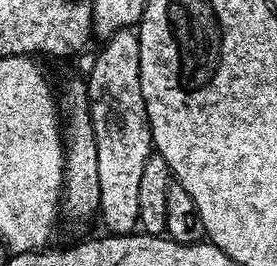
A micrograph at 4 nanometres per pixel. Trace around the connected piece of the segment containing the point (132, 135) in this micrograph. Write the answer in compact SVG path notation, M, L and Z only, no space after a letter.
M119 29L117 33L107 38L103 42L104 45L100 49L100 54L96 57L96 62L92 65L92 70L86 73L86 80L88 83L88 106L90 107L90 115L94 123L94 139L98 143L98 191L100 192L100 212L98 214L99 220L104 220L104 225L109 234L115 235L117 233L131 233L139 226L138 219L138 190L142 180L142 170L146 167L146 159L154 152L152 143L152 128L148 122L148 112L146 111L146 103L142 95L142 79L140 78L140 39L139 36L132 29Z

